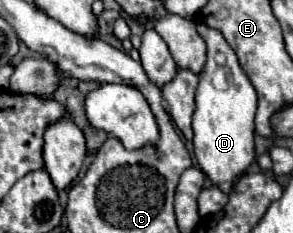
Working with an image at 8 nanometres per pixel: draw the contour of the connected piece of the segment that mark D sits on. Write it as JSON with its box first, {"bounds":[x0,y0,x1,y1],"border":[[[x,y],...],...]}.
{"bounds":[192,22,256,194],"border":[[[198,22],[198,34],[208,44],[208,60],[204,70],[200,72],[200,84],[196,90],[196,112],[192,120],[194,128],[194,156],[200,164],[200,170],[218,186],[224,194],[230,194],[236,186],[236,180],[248,170],[254,162],[254,114],[256,114],[256,92],[240,68],[240,62],[224,36],[204,24]]]}

